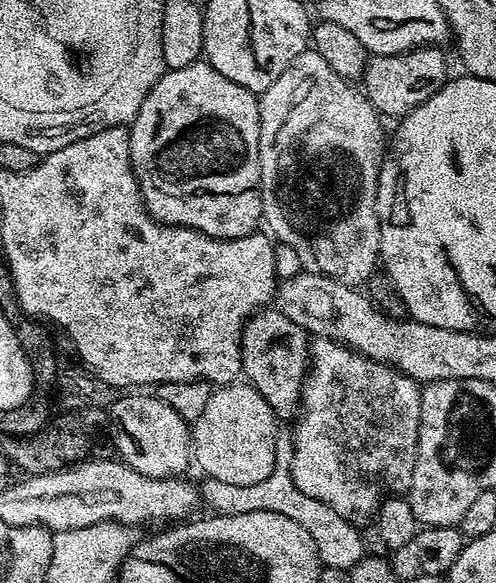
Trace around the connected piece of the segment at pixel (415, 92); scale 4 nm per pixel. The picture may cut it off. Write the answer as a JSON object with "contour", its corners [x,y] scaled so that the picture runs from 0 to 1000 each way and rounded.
{"contour":[[[849,81],[825,84],[819,91],[796,91],[784,98],[752,96],[734,118],[730,156],[742,165],[742,173],[758,185],[760,194],[776,202],[815,201],[903,144],[907,127],[895,87],[887,81]]]}

